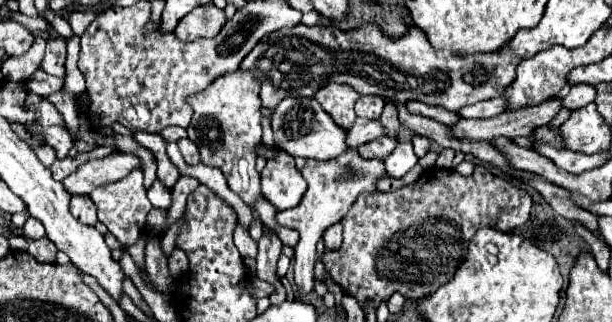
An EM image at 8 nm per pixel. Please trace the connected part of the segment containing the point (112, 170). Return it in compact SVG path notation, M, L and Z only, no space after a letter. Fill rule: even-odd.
M115 153L105 159L91 159L77 167L75 173L63 179L69 195L89 195L95 187L125 179L133 169L141 169L139 157L131 153Z

